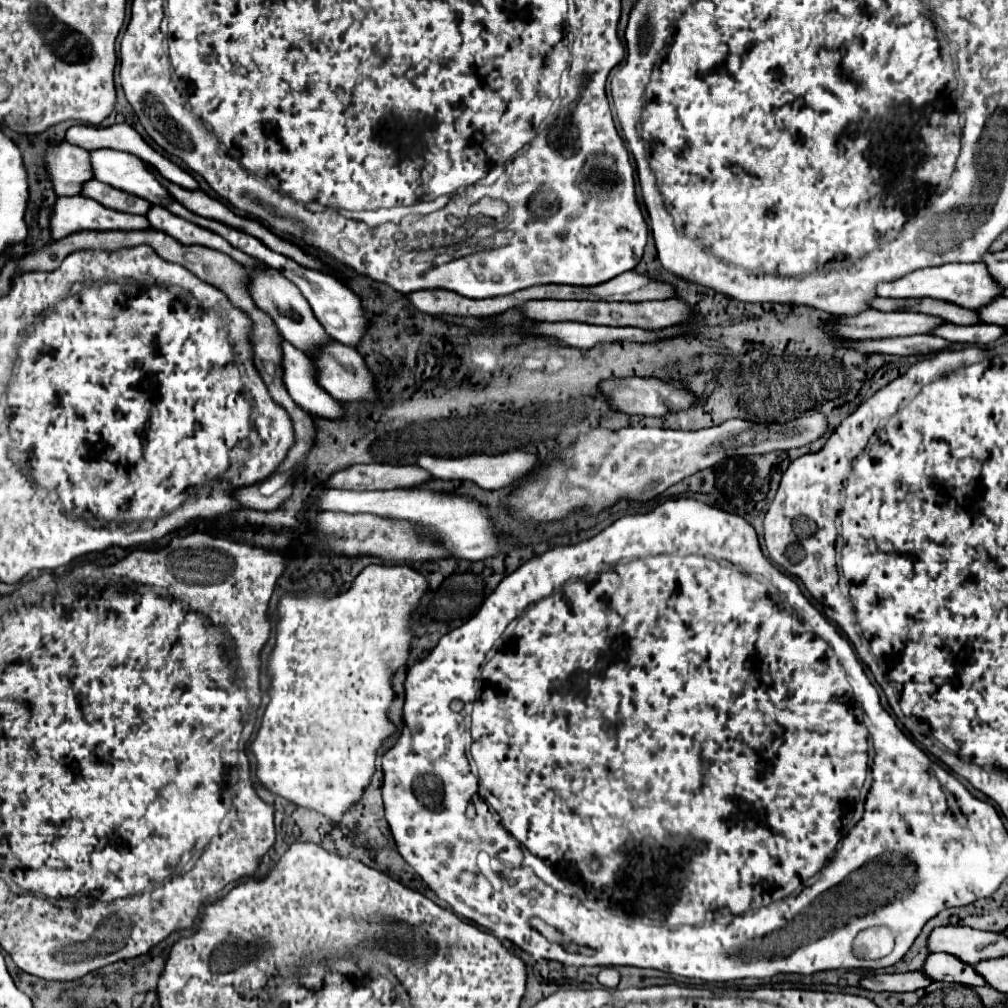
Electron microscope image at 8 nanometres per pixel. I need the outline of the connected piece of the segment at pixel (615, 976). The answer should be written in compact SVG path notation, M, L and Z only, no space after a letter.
M605 967L605 969L601 969L601 973L597 975L597 981L599 981L603 987L617 987L617 983L619 983L619 973L617 973L617 969L613 969L613 967Z

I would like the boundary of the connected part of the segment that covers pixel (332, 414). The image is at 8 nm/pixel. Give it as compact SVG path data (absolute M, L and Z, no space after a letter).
M283 341L283 357L283 381L299 407L311 415L325 419L337 421L337 417L345 417L345 407L341 401L329 397L329 393L317 385L317 379L313 379L313 363L305 353Z

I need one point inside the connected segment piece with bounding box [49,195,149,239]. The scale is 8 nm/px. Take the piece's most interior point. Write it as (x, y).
(69, 214)

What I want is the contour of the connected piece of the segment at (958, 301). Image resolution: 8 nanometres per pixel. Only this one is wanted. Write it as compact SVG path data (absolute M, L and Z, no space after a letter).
M951 263L951 265L941 265L941 267L929 267L929 269L919 269L909 273L907 277L881 283L877 287L879 297L933 297L933 299L943 299L967 309L981 309L981 305L989 305L989 301L997 299L1003 295L1005 289L997 287L997 281L989 277L989 269L985 269L985 263Z

